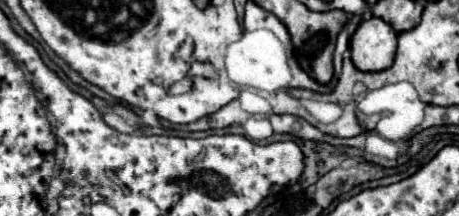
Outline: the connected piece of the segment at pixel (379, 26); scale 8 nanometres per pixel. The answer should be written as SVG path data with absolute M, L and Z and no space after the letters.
M380 18L360 22L350 40L354 66L364 72L390 68L396 56L396 38L398 34L394 32L394 28Z

